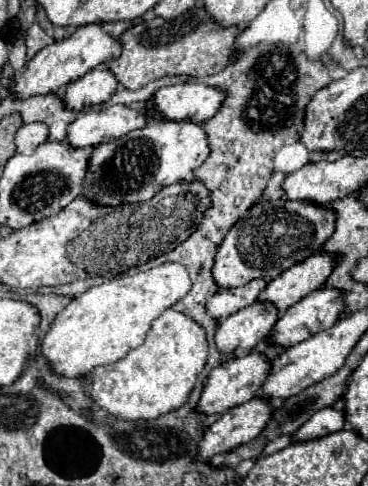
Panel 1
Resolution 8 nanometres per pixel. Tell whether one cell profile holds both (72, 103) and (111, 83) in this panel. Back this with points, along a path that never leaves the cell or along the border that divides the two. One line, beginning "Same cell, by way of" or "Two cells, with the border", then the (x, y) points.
Same cell, by way of (76, 98)

